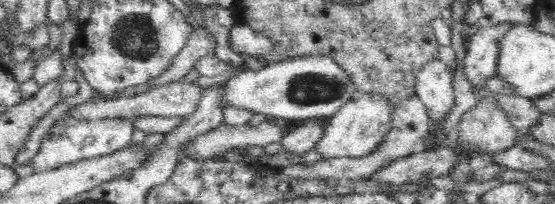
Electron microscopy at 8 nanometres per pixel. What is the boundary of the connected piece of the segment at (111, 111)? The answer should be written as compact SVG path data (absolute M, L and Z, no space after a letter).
M178 81L171 82L170 84L166 84L164 86L155 86L154 88L148 89L145 92L140 92L132 97L122 97L116 100L108 100L108 102L84 102L82 104L78 104L72 108L72 112L66 116L66 120L68 118L74 117L74 122L80 122L84 119L114 119L118 117L133 117L133 116L165 116L168 117L185 117L193 112L196 112L198 103L202 100L202 96L204 96L204 90L200 84L195 82L188 81Z

